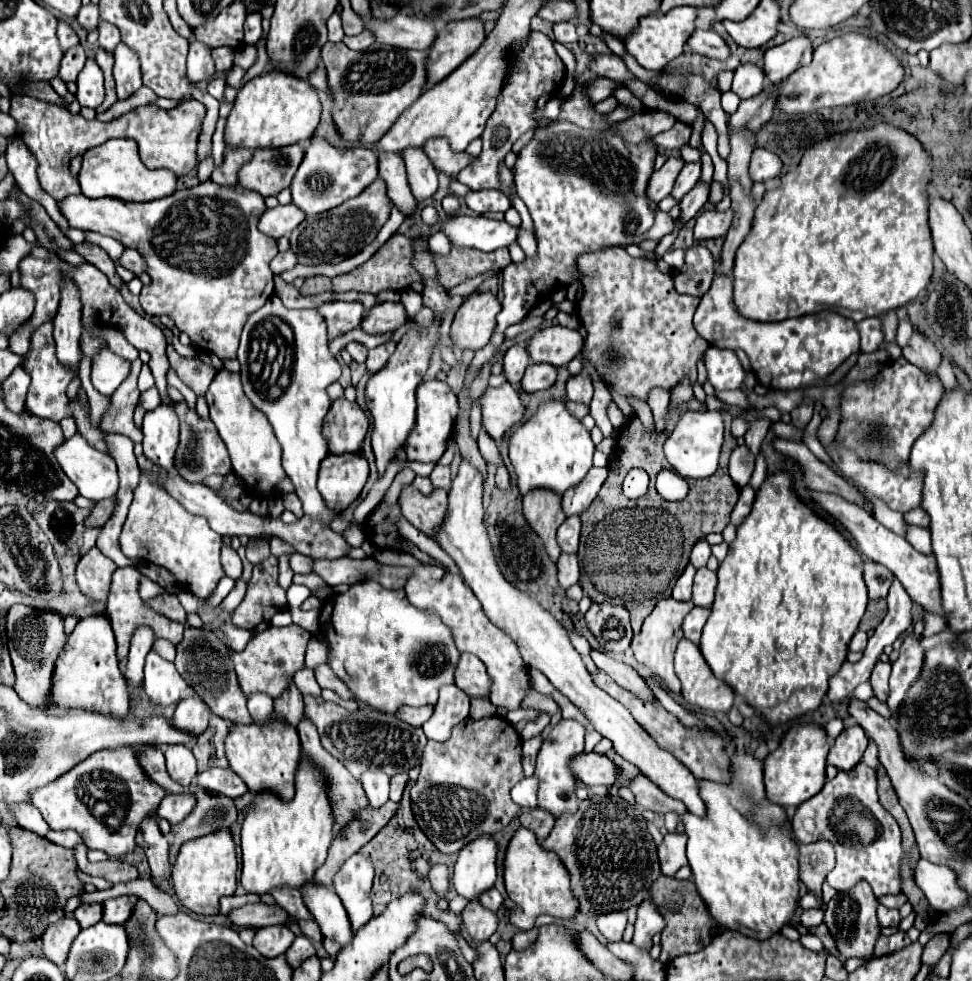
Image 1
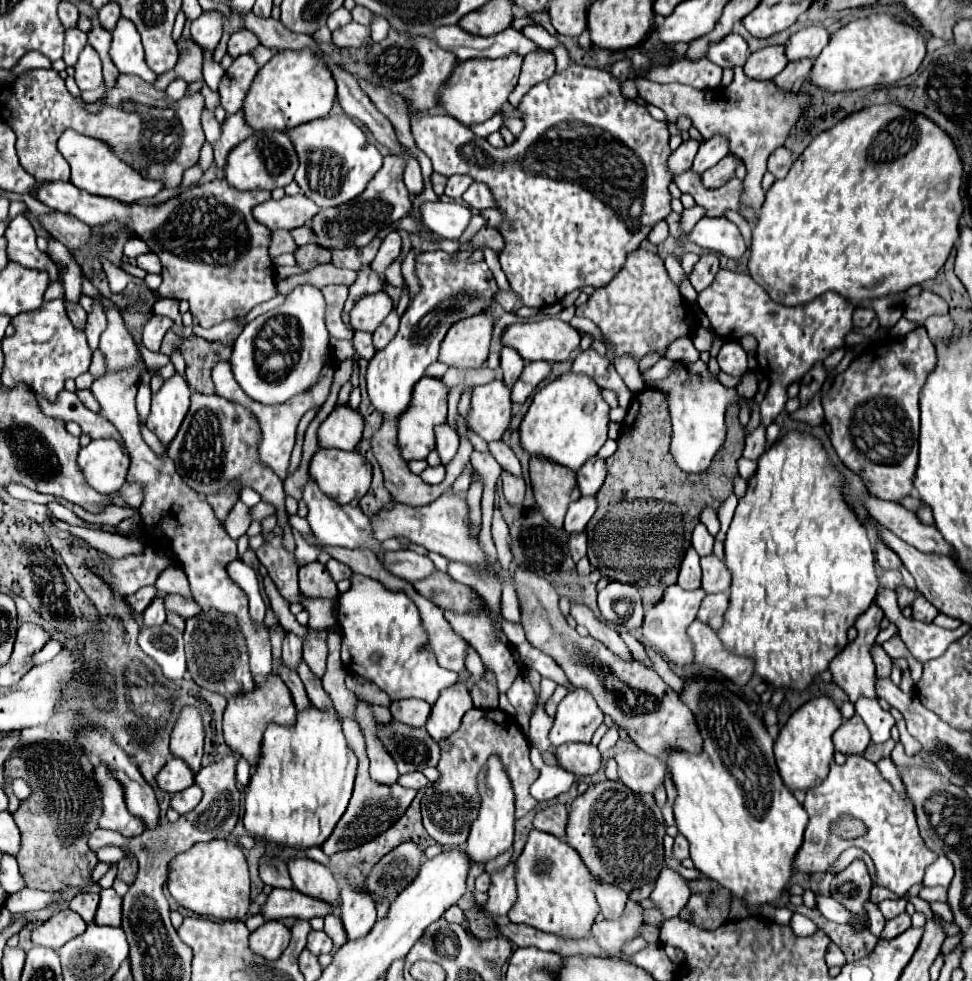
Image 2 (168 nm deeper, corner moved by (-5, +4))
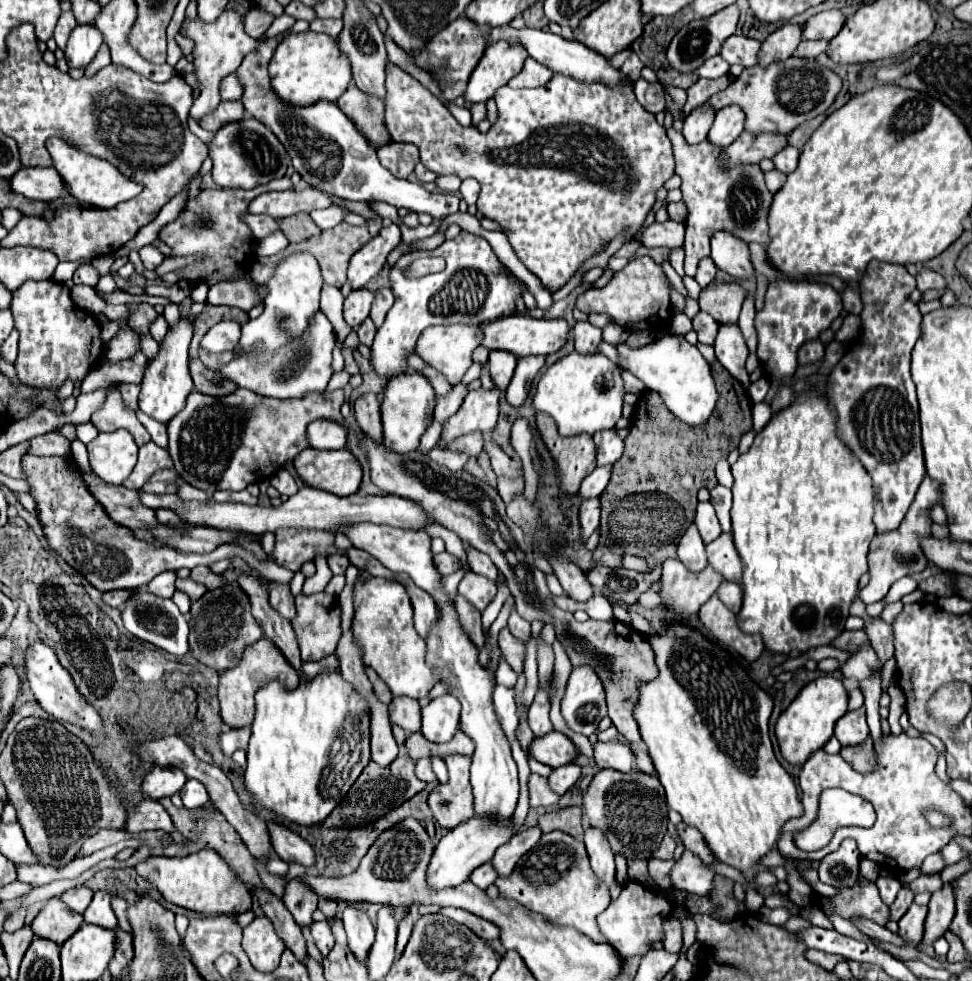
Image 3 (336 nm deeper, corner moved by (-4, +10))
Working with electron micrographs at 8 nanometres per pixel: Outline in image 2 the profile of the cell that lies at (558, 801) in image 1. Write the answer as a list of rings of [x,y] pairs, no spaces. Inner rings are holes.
[[[584,687],[572,689],[558,705],[550,741],[554,747],[570,741],[590,743],[594,731],[602,725],[602,721],[604,713],[600,711],[590,691],[586,691]]]

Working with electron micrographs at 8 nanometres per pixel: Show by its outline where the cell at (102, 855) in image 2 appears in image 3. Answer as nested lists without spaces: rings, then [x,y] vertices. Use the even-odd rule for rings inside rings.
[[[201,849],[185,857],[149,857],[135,871],[151,881],[165,901],[205,915],[239,915],[251,909],[251,891],[215,849]]]

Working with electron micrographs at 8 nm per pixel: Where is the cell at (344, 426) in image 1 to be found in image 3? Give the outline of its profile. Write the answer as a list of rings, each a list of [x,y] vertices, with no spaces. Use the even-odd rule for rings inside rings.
[[[317,419],[307,427],[307,439],[313,449],[343,449],[347,445],[347,427],[339,421]]]

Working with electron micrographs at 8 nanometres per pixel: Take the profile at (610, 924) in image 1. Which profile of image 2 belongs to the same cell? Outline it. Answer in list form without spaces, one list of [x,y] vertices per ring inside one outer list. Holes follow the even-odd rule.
[[[596,879],[596,899],[606,919],[618,919],[624,911],[628,893],[622,891],[620,887],[614,887],[612,883],[598,883]]]

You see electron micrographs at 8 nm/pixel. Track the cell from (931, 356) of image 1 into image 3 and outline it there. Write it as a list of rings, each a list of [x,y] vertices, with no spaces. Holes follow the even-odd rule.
[[[921,269],[921,271],[919,271],[919,275],[917,275],[917,289],[919,289],[921,293],[925,293],[925,291],[929,291],[929,289],[943,291],[945,287],[947,287],[947,283],[945,283],[945,279],[943,279],[939,273],[935,273],[935,271],[931,271],[931,269]]]

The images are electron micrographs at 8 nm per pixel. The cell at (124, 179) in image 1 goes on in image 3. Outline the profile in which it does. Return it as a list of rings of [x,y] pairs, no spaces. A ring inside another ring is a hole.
[[[49,137],[47,139],[47,151],[53,157],[53,167],[57,169],[57,173],[63,177],[63,181],[69,185],[69,193],[71,197],[91,203],[95,207],[101,209],[111,209],[121,201],[133,199],[135,195],[139,195],[143,191],[143,185],[121,175],[119,169],[115,165],[111,165],[105,159],[99,159],[95,155],[89,155],[69,143],[65,143],[61,137]]]

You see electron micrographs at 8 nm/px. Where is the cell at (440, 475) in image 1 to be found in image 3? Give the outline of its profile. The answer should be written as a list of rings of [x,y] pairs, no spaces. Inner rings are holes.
[[[455,385],[451,389],[451,393],[447,397],[437,397],[437,405],[435,405],[435,421],[439,421],[441,425],[445,425],[445,421],[457,413],[457,409],[461,407],[463,399],[465,399],[467,387],[465,385]]]

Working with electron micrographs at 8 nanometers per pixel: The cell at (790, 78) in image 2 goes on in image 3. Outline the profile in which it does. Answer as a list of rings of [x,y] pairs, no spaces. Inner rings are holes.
[[[801,41],[799,47],[797,47],[797,51],[795,51],[795,57],[815,59],[815,57],[821,55],[825,49],[827,49],[827,41]]]

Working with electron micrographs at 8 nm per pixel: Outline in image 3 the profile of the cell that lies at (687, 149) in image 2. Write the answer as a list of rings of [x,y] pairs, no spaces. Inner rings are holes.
[[[705,103],[701,107],[697,107],[691,115],[687,115],[683,119],[683,131],[681,131],[685,141],[689,145],[697,145],[697,143],[705,141],[707,131],[713,123],[713,117],[715,117],[715,111],[709,109],[709,105],[705,105]]]

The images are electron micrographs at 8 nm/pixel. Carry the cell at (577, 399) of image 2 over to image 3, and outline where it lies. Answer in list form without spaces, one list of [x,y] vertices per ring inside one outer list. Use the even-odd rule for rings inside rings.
[[[573,351],[551,365],[539,379],[533,407],[535,413],[545,413],[557,423],[561,437],[575,437],[583,433],[593,435],[595,431],[613,429],[623,407],[621,369],[605,355],[597,353],[595,357],[581,357]]]

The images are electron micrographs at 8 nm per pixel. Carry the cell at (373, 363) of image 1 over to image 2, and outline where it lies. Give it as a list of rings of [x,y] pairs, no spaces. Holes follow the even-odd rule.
[[[394,309],[394,311],[390,311],[390,315],[376,327],[376,331],[374,331],[374,347],[376,347],[376,349],[384,349],[386,343],[396,335],[396,331],[398,331],[398,321],[400,321],[400,317],[398,317],[398,313],[396,313],[396,309]]]

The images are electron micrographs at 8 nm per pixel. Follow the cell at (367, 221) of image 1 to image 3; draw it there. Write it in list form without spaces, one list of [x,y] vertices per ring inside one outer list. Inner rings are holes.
[[[387,143],[377,149],[381,165],[385,165],[395,177],[407,177],[415,163],[419,161],[419,151],[415,145],[409,143]]]

